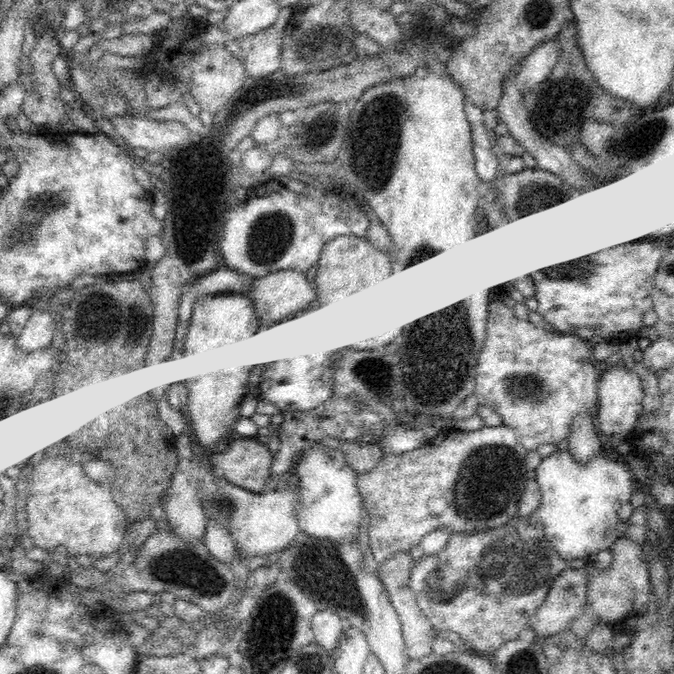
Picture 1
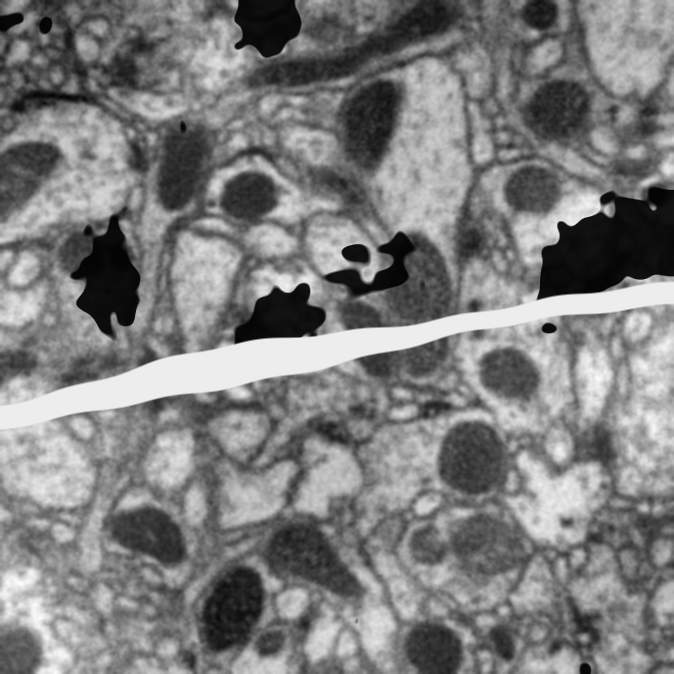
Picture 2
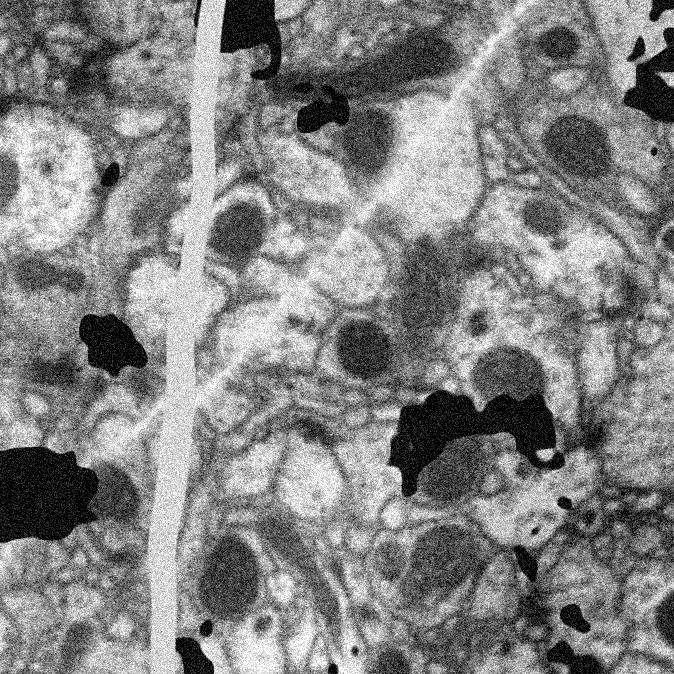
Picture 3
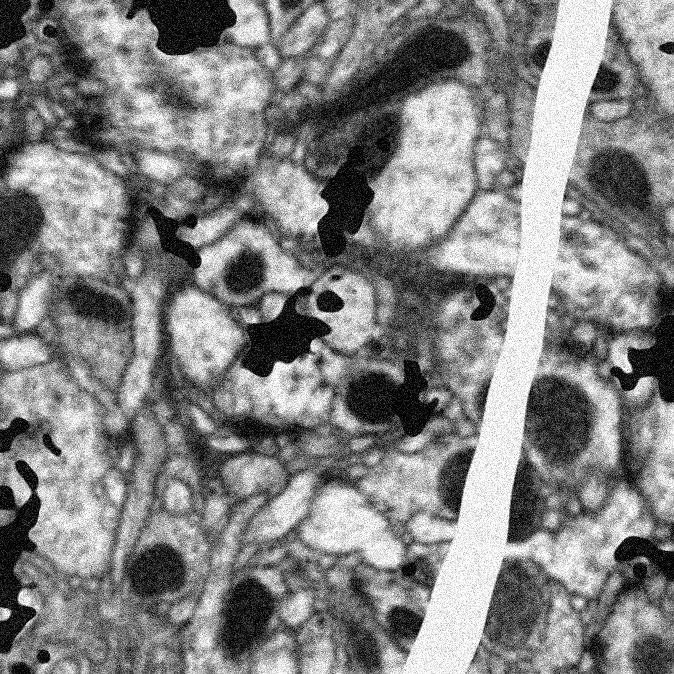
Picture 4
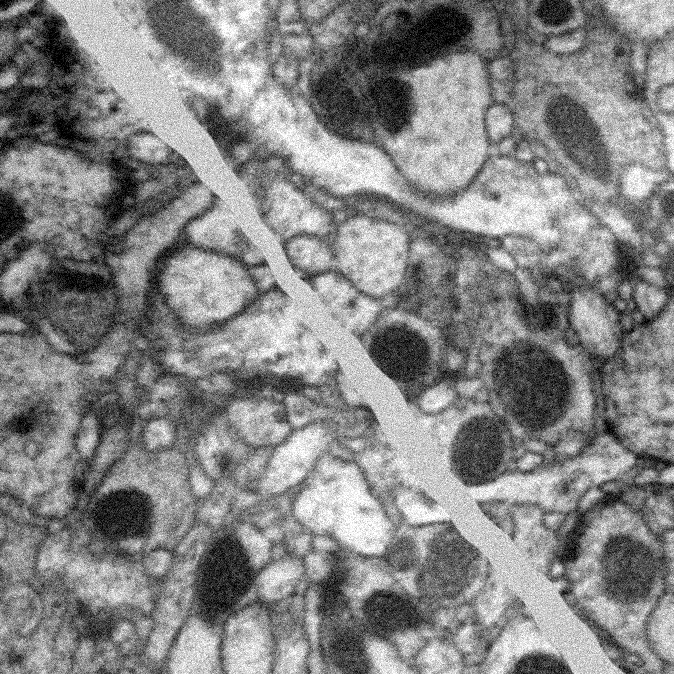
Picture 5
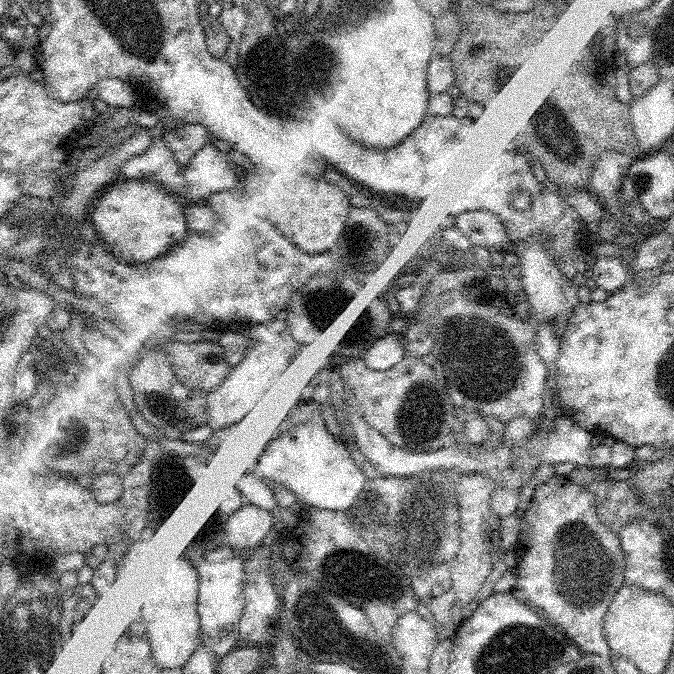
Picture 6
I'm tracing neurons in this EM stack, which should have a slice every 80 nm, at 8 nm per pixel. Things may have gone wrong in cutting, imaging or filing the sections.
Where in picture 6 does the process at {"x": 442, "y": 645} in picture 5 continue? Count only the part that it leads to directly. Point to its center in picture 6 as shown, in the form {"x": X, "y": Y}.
{"x": 415, "y": 639}

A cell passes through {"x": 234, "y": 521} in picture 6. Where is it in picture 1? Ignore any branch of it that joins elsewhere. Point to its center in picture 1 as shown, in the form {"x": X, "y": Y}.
{"x": 326, "y": 628}

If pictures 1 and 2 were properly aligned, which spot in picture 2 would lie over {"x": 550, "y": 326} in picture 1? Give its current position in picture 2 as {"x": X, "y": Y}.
{"x": 528, "y": 275}

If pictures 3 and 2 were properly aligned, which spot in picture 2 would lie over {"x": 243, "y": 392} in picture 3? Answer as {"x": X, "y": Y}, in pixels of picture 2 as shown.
{"x": 266, "y": 409}

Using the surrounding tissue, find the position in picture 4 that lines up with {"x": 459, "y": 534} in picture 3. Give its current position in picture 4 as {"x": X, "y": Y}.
{"x": 531, "y": 573}

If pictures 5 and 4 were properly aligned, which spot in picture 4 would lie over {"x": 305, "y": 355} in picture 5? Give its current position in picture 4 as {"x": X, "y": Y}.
{"x": 298, "y": 401}

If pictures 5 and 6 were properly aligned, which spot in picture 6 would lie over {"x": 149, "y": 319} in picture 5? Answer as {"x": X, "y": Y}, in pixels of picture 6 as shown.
{"x": 81, "y": 259}

